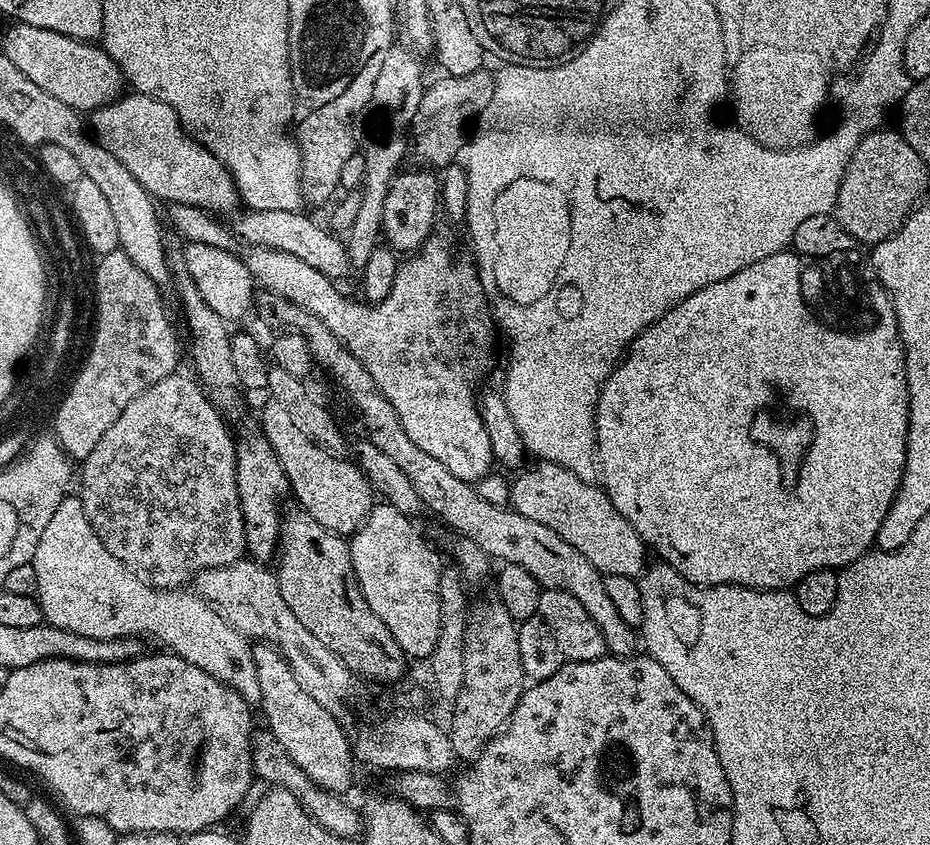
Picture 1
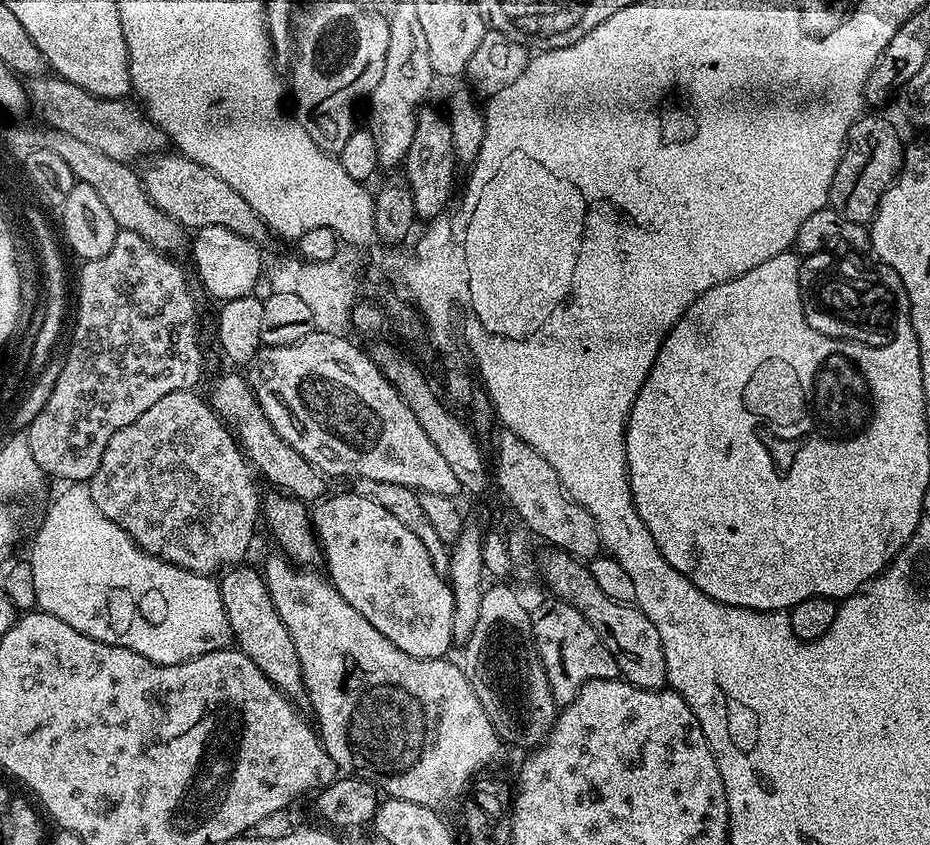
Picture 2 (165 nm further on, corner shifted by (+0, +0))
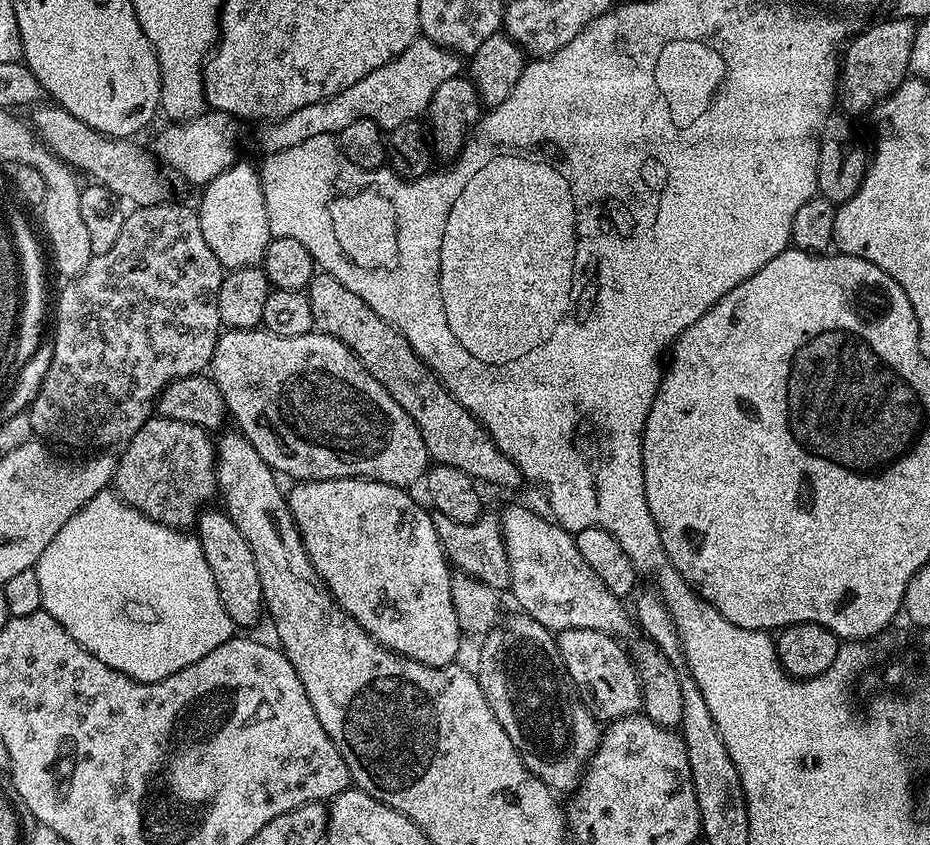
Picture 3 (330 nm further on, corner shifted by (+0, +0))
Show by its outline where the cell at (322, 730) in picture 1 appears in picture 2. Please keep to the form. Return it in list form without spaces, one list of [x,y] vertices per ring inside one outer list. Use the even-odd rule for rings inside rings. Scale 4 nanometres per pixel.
[[[229,567],[218,580],[222,594],[222,606],[226,610],[226,618],[230,622],[235,647],[244,652],[246,658],[250,658],[250,662],[254,662],[254,666],[258,666],[258,670],[262,670],[262,674],[266,674],[266,678],[270,678],[270,682],[274,682],[274,686],[282,695],[287,696],[293,702],[299,701],[299,696],[301,699],[305,695],[305,691],[302,666],[298,662],[298,650],[294,650],[294,638],[290,638],[290,630],[286,630],[286,622],[282,622],[278,610],[274,610],[274,602],[268,593],[267,580],[257,569],[255,572],[252,568],[244,567]]]

